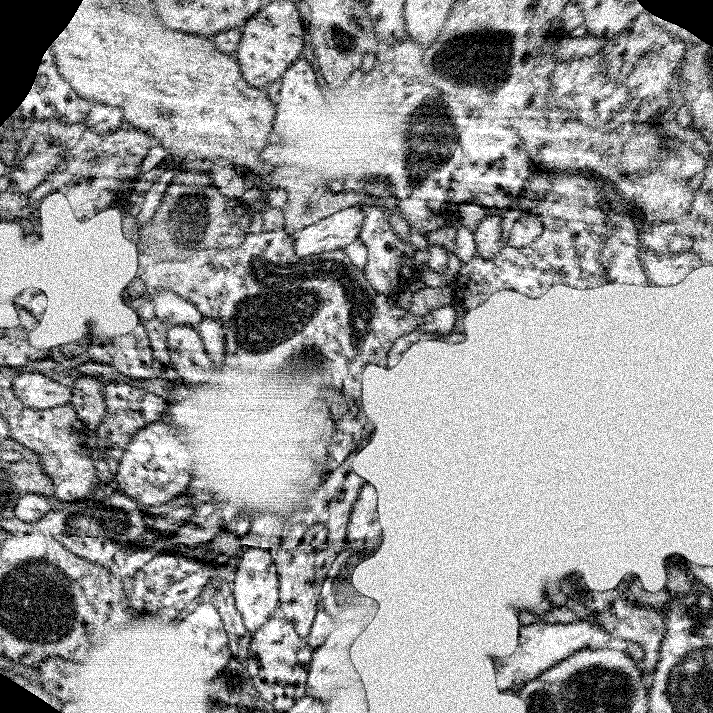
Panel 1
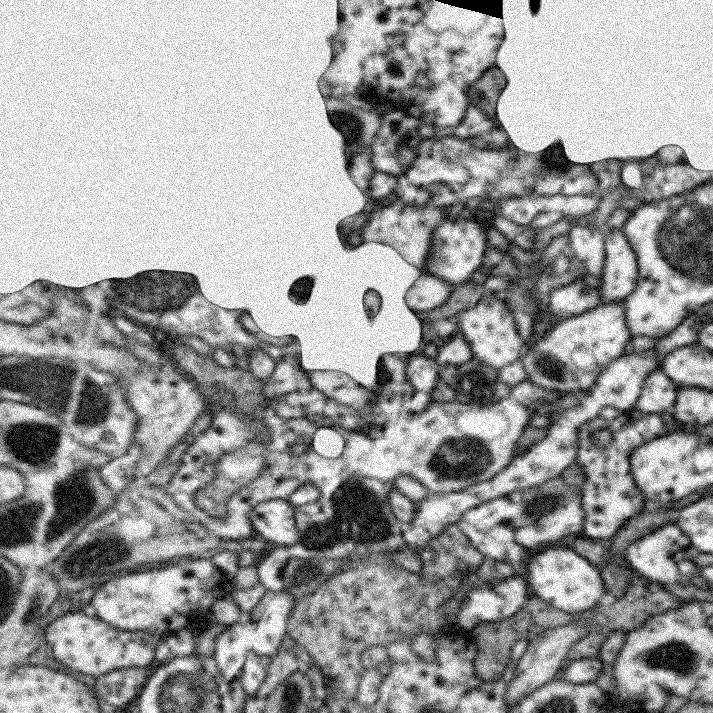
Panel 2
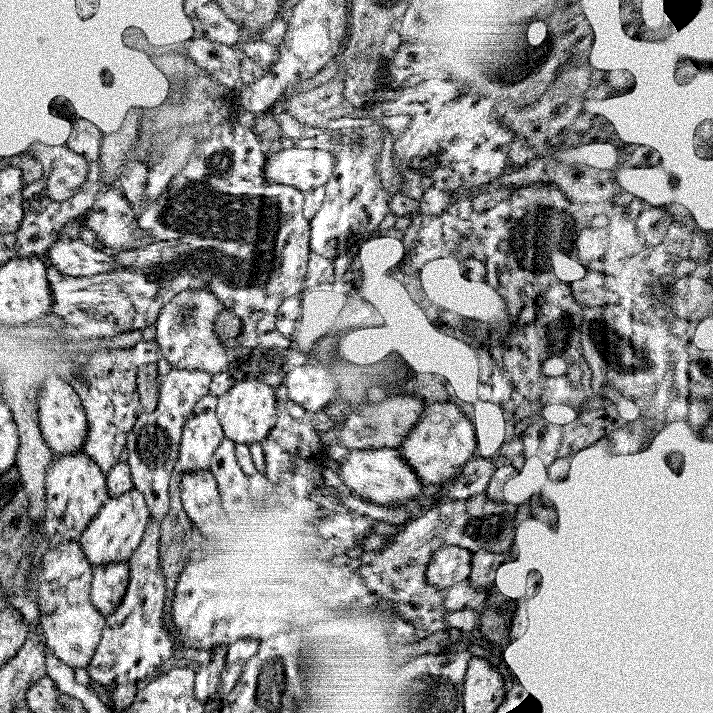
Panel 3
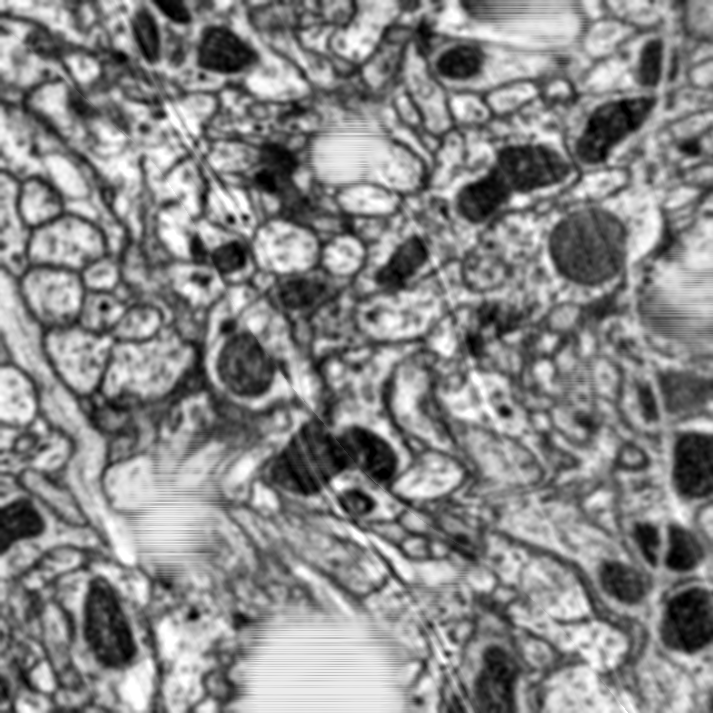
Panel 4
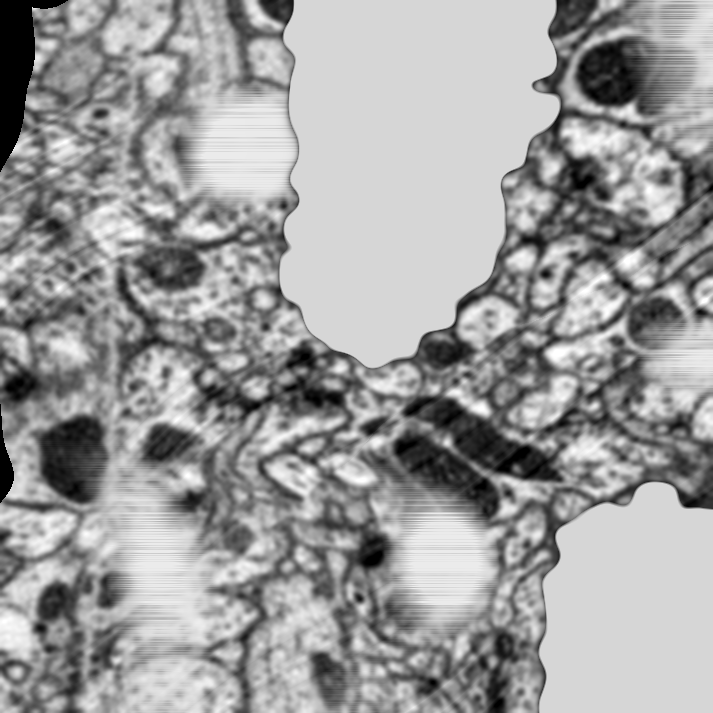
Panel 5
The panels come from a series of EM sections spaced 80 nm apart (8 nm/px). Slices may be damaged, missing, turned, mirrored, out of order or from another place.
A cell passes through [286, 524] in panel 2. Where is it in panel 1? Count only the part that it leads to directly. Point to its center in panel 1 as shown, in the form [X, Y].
[332, 234]

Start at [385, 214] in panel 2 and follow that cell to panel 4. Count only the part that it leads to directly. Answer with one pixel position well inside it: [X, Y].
[390, 166]

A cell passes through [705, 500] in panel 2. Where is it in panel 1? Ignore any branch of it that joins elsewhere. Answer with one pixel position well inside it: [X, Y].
[201, 643]

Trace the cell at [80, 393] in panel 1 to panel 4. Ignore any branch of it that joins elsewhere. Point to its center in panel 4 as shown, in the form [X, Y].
[197, 634]

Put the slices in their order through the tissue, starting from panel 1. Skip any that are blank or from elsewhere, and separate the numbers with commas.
1, 5, 3, 4, 2

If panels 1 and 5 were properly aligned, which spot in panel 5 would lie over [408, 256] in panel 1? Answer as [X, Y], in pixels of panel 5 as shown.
[290, 406]

